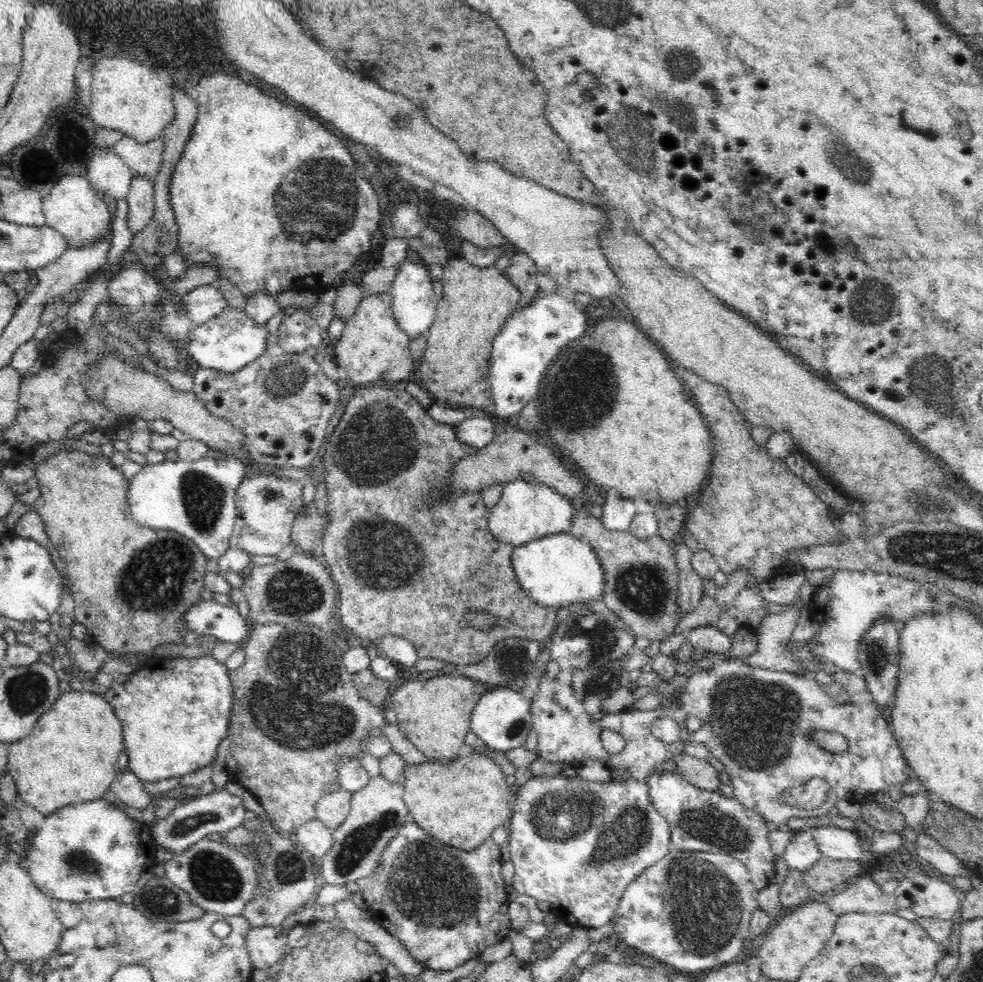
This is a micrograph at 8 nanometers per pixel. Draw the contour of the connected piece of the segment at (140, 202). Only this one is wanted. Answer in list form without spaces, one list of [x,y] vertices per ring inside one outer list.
[[[136,175],[132,180],[127,202],[127,226],[132,235],[138,235],[144,226],[152,220],[152,214],[155,206],[154,182],[142,175]]]

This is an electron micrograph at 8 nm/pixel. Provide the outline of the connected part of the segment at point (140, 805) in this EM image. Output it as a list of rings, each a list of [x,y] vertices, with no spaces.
[[[119,770],[110,789],[118,800],[124,802],[125,808],[130,806],[130,808],[144,810],[152,798],[144,790],[144,783],[131,770]]]

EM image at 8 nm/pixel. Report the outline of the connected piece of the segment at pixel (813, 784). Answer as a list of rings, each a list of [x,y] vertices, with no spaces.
[[[814,777],[806,784],[785,790],[781,796],[785,804],[790,804],[802,810],[820,808],[830,792],[830,784],[826,780]]]

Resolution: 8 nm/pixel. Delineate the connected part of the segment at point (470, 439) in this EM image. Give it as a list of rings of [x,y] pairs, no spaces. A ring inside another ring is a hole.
[[[490,416],[481,418],[465,418],[455,426],[456,438],[475,449],[483,449],[496,436],[494,423]]]

